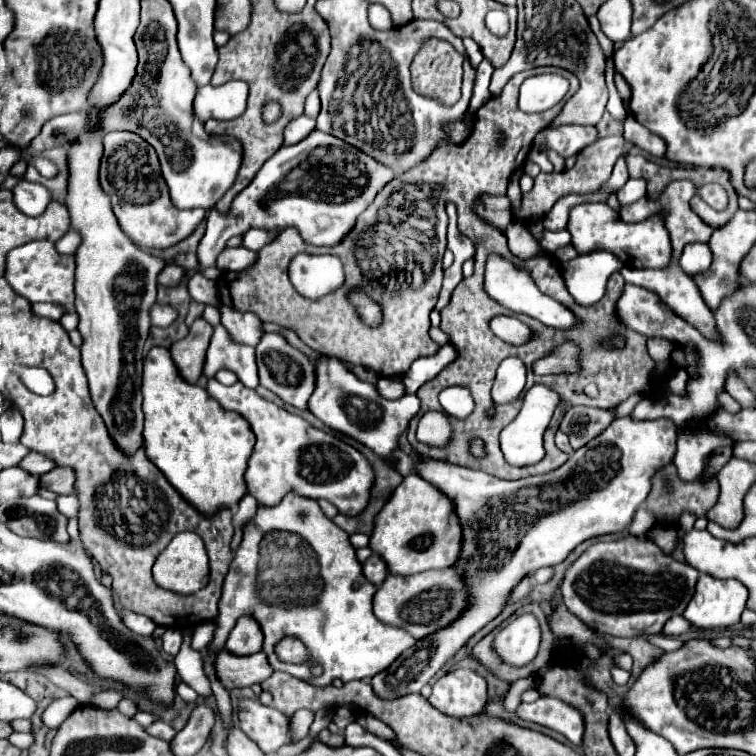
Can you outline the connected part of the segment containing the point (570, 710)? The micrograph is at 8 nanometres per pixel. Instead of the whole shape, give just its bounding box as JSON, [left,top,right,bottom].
[516,697,583,747]

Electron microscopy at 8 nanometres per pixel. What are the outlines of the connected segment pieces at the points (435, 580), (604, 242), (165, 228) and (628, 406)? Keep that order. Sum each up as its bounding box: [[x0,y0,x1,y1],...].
[[373,569,465,639],[567,203,671,269],[99,131,205,249],[614,394,644,419]]

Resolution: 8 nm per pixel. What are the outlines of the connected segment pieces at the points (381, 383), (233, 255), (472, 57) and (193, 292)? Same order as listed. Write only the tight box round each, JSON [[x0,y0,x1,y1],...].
[[376,377,406,400],[217,247,257,272],[463,37,483,65],[187,274,217,305]]

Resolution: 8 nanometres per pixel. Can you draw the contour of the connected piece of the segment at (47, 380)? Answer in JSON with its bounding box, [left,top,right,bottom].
[9,365,55,395]

